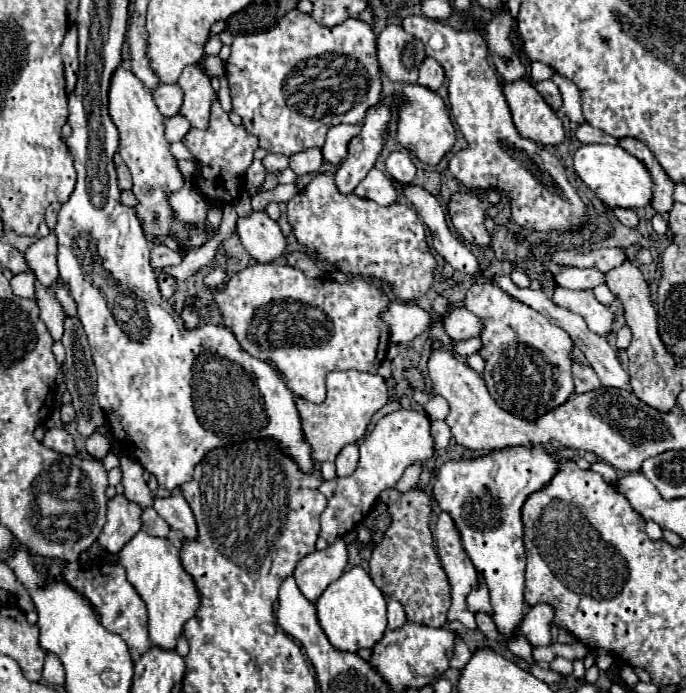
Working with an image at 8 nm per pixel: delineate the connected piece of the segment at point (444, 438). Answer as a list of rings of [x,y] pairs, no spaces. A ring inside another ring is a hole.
[[[432,421],[432,439],[434,439],[434,449],[446,449],[450,443],[450,427],[444,421]]]

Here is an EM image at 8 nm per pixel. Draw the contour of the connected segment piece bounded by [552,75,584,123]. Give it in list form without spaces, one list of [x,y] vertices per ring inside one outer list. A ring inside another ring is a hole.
[[[554,75],[552,81],[558,85],[558,89],[560,89],[560,93],[562,93],[562,99],[564,99],[562,109],[564,109],[564,113],[568,115],[568,119],[574,121],[574,123],[584,123],[578,87],[576,87],[570,79],[566,79],[566,77],[562,77],[562,75]]]

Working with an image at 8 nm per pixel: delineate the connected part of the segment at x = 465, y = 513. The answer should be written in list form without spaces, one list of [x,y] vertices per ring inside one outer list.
[[[516,445],[516,447],[506,447],[498,451],[490,451],[480,457],[472,459],[448,459],[436,473],[434,473],[434,485],[432,485],[432,495],[438,503],[438,507],[448,513],[456,525],[456,531],[460,533],[460,541],[464,551],[468,553],[470,561],[474,567],[484,575],[488,589],[490,589],[490,599],[494,607],[494,623],[498,631],[504,637],[510,637],[524,615],[524,565],[526,565],[526,549],[524,549],[524,525],[522,525],[522,505],[526,499],[544,489],[554,475],[560,471],[562,457],[548,453],[542,445]]]

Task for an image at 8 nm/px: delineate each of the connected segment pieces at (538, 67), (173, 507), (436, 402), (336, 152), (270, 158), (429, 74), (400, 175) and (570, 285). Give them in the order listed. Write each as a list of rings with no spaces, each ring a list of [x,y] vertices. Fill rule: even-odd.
[[[534,61],[534,63],[532,63],[530,77],[532,77],[532,81],[534,81],[534,83],[544,81],[544,79],[550,79],[552,75],[554,75],[554,71],[552,71],[552,67],[548,67],[546,63],[540,63],[540,61]]]
[[[172,495],[168,499],[158,499],[156,497],[154,499],[154,509],[170,525],[170,529],[180,531],[186,541],[194,541],[198,537],[192,509],[182,495]]]
[[[434,395],[434,397],[424,405],[424,413],[426,413],[430,419],[446,419],[446,415],[448,415],[446,399],[442,399],[440,395]]]
[[[336,125],[328,131],[326,143],[322,147],[324,161],[340,165],[348,157],[348,143],[360,133],[360,125]]]
[[[268,153],[268,155],[262,159],[262,163],[264,163],[266,171],[270,171],[270,173],[280,173],[280,171],[284,171],[284,169],[288,167],[288,157],[276,155],[276,153]]]
[[[426,57],[424,63],[420,65],[420,77],[418,77],[418,83],[422,87],[428,87],[432,91],[438,91],[444,83],[444,71],[440,67],[440,63],[432,57]]]
[[[394,151],[390,153],[390,157],[386,159],[386,173],[398,181],[398,183],[412,183],[416,179],[416,167],[412,163],[412,159],[408,157],[408,153],[402,151]]]
[[[564,269],[556,277],[556,283],[566,289],[594,289],[604,281],[604,273],[596,269]]]

